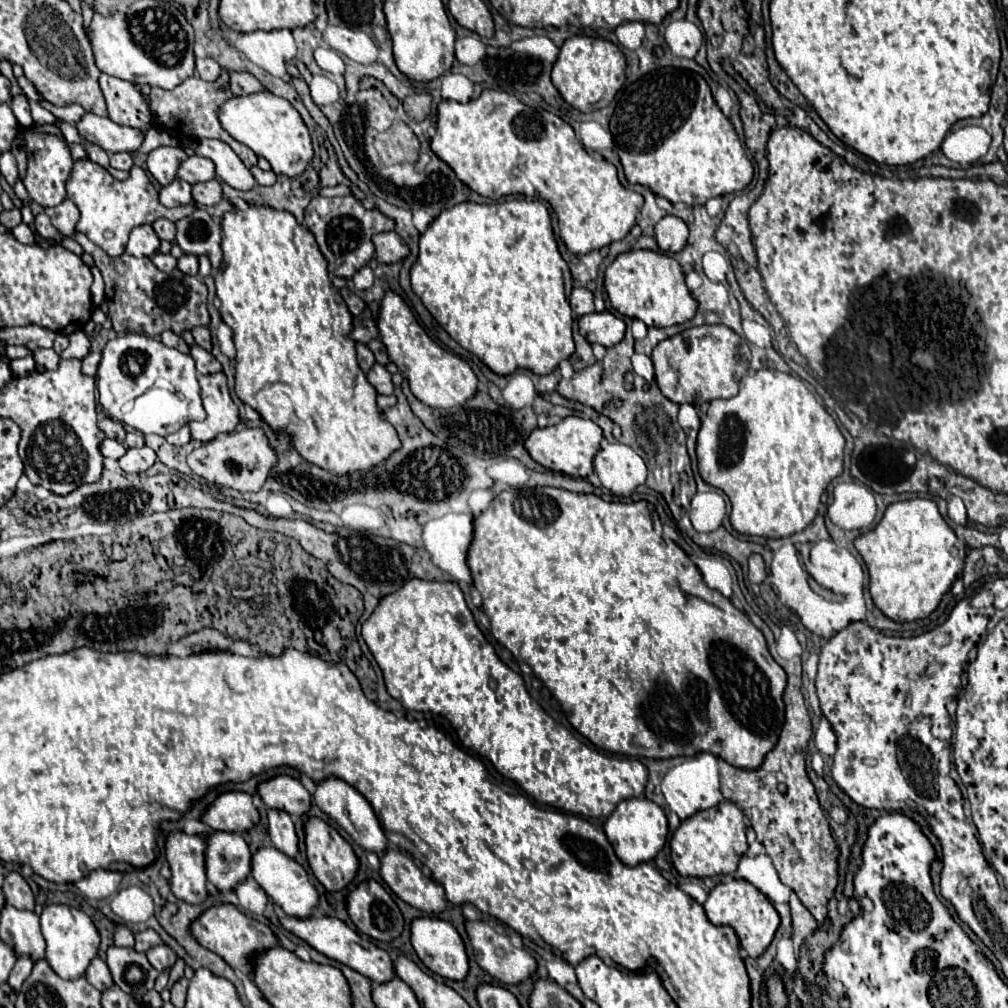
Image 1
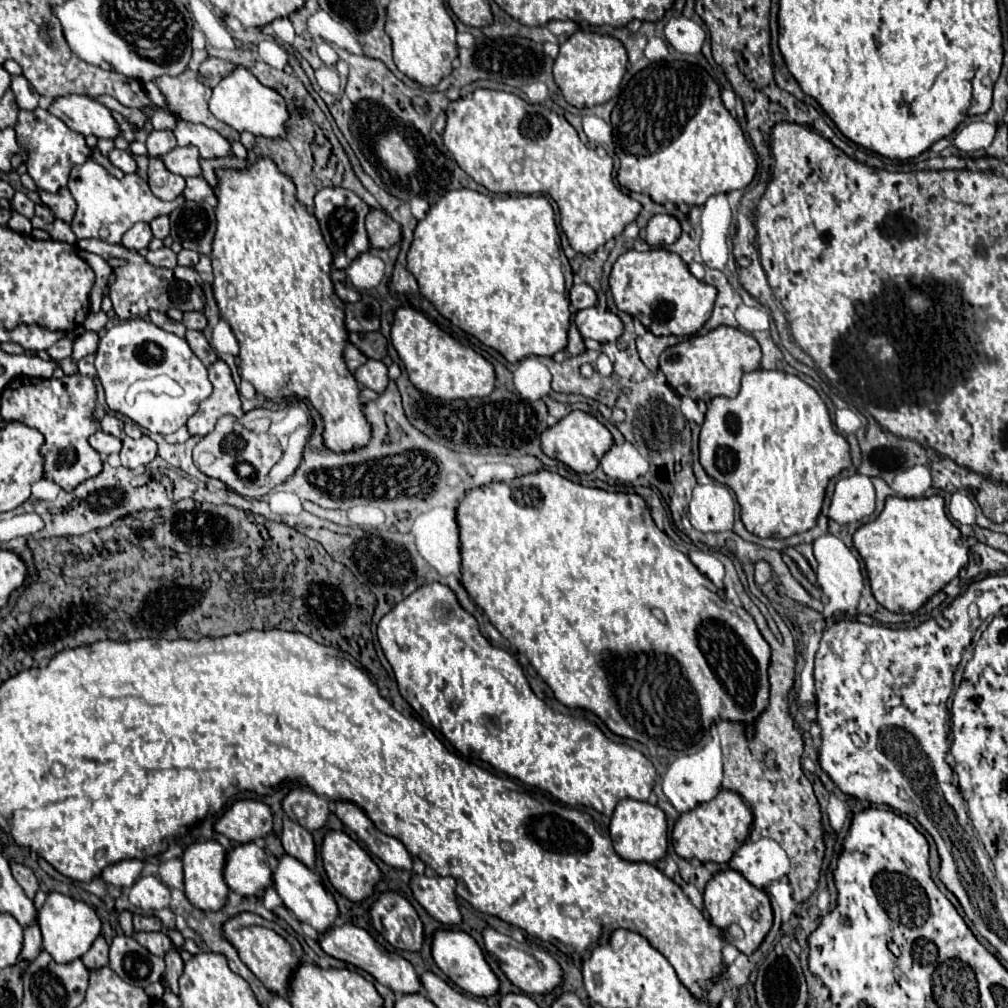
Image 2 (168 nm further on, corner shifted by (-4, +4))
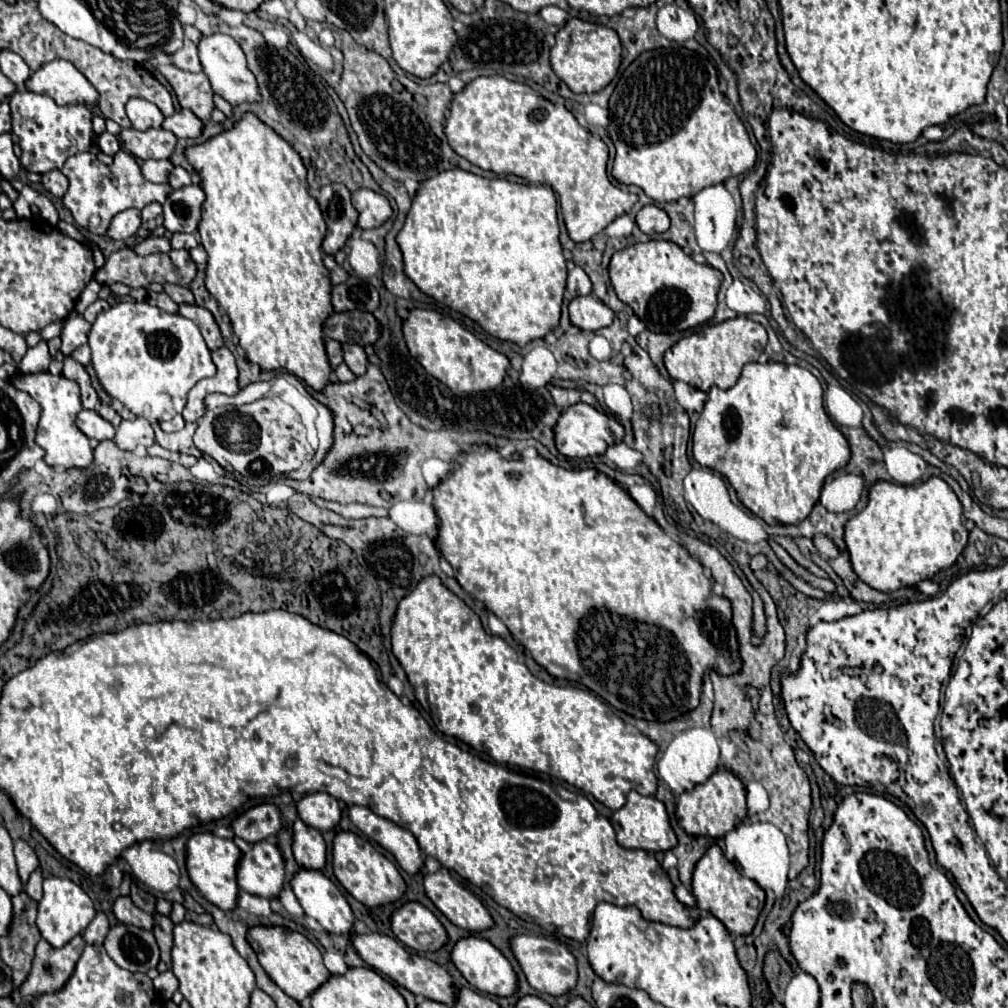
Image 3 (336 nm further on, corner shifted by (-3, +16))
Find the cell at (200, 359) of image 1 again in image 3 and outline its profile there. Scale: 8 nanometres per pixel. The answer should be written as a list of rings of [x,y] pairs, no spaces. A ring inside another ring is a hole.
[[[183,302],[183,304],[179,304],[179,314],[185,316],[185,318],[189,318],[189,320],[193,320],[199,326],[199,330],[201,330],[201,334],[203,334],[209,350],[217,350],[217,348],[223,346],[221,330],[219,330],[213,314],[207,308]]]

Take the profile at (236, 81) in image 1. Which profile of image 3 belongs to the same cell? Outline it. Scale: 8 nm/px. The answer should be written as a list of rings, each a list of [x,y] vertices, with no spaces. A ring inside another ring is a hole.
[[[185,38],[185,44],[181,50],[171,54],[171,64],[185,70],[185,72],[201,72],[201,62],[197,56],[197,46]]]

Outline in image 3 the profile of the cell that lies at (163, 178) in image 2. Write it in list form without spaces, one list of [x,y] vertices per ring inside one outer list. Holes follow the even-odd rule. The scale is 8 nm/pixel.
[[[145,160],[141,164],[141,172],[149,182],[167,182],[173,164],[169,160]]]

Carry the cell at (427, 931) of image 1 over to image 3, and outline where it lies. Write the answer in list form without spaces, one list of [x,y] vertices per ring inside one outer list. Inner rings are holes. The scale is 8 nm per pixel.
[[[477,936],[461,938],[453,946],[451,960],[457,966],[457,970],[465,976],[465,980],[481,992],[501,996],[501,998],[509,998],[519,992],[519,980],[517,980],[517,974],[515,974],[511,962],[501,954],[501,950],[497,950],[491,942],[487,942],[483,938],[477,938]]]

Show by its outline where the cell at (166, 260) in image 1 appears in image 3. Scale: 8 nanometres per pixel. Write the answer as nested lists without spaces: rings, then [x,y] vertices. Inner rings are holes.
[[[143,238],[133,246],[133,252],[137,252],[139,256],[147,256],[147,254],[155,254],[155,252],[169,252],[169,240],[167,238]]]

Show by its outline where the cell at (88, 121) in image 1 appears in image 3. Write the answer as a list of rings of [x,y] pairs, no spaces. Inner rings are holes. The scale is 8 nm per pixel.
[[[67,60],[45,62],[25,82],[25,90],[47,94],[59,106],[63,104],[97,104],[97,90],[91,82]]]

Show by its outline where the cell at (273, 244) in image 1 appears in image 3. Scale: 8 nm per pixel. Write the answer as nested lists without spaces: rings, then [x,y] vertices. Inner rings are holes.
[[[245,112],[229,130],[223,130],[221,134],[205,140],[203,144],[189,146],[185,150],[185,158],[189,164],[195,168],[195,172],[201,176],[201,188],[205,192],[205,204],[201,206],[201,224],[197,228],[201,236],[201,246],[207,252],[207,272],[205,272],[205,286],[207,286],[207,274],[209,274],[209,292],[217,298],[219,308],[225,310],[225,314],[231,320],[233,332],[239,336],[239,344],[243,346],[247,358],[255,364],[259,364],[261,370],[289,370],[297,378],[305,380],[311,388],[323,390],[325,384],[329,384],[331,376],[331,366],[323,348],[323,320],[333,312],[329,304],[329,292],[331,292],[331,280],[329,280],[329,270],[323,266],[323,252],[321,252],[321,242],[325,238],[325,220],[321,214],[321,208],[317,200],[309,194],[309,184],[307,184],[307,168],[299,156],[299,152],[285,142],[273,128],[269,128],[265,122],[261,122],[253,112]]]

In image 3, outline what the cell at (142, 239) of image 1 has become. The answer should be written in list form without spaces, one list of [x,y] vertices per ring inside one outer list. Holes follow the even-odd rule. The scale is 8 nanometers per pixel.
[[[129,208],[129,210],[123,210],[117,216],[113,216],[113,220],[107,228],[107,236],[113,240],[127,240],[127,238],[135,236],[139,226],[141,226],[141,212],[137,208]]]

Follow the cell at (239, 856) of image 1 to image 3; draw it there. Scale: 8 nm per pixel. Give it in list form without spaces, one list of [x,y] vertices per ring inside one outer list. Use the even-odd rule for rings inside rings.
[[[269,842],[253,844],[251,852],[241,858],[237,882],[241,890],[253,896],[277,898],[285,884],[285,862],[279,848]]]

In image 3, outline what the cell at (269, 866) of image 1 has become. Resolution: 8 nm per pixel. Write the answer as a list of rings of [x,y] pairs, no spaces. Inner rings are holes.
[[[299,870],[291,888],[309,918],[315,918],[323,930],[333,934],[353,934],[355,914],[341,890],[317,870]]]

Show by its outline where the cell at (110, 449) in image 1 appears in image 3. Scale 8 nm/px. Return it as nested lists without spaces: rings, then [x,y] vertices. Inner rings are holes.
[[[81,410],[75,420],[77,428],[87,436],[95,440],[111,440],[115,436],[115,428],[103,420],[95,410]]]

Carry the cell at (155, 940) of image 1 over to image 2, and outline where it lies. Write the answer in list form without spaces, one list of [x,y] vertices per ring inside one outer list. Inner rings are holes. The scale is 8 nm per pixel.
[[[134,914],[134,932],[160,932],[162,922],[156,916]]]

